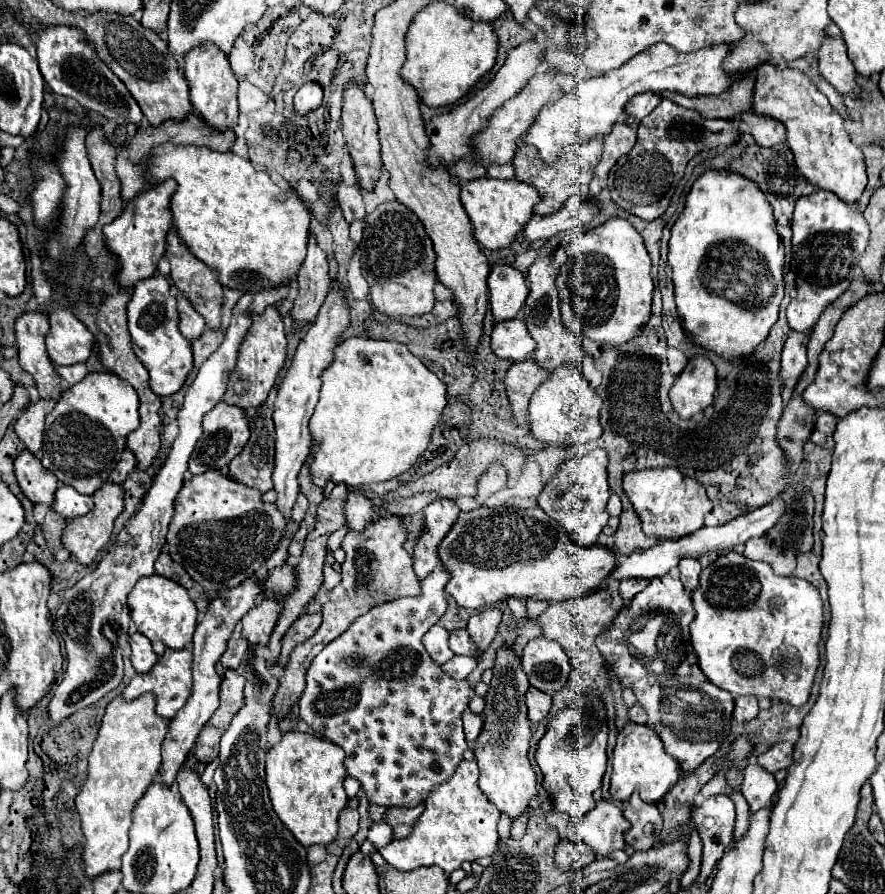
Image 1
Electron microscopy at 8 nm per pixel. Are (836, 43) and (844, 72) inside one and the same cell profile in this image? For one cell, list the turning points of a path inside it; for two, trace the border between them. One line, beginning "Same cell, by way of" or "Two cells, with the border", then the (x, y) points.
Same cell, by way of (840, 57)

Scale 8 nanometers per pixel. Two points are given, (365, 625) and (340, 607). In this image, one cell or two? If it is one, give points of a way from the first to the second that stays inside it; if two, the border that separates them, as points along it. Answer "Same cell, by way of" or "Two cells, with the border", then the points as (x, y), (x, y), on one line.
Two cells, with the border (326, 646), (326, 644), (329, 644), (332, 640), (346, 632), (354, 620), (367, 614), (374, 606), (396, 600)

